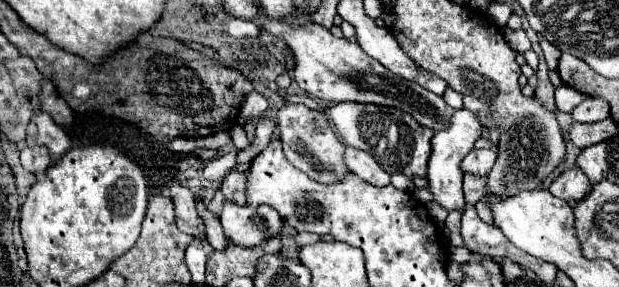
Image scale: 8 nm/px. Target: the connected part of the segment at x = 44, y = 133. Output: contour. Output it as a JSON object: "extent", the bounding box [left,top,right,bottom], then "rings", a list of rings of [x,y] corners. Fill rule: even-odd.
{"extent":[25,111,71,161],"rings":[[[39,111],[31,117],[31,121],[27,125],[25,145],[27,147],[29,145],[47,145],[47,149],[51,151],[51,159],[57,161],[71,147],[71,141],[67,137],[67,133],[45,111]]]}

